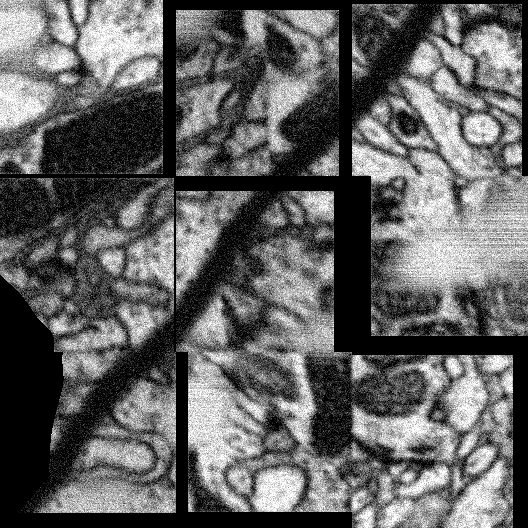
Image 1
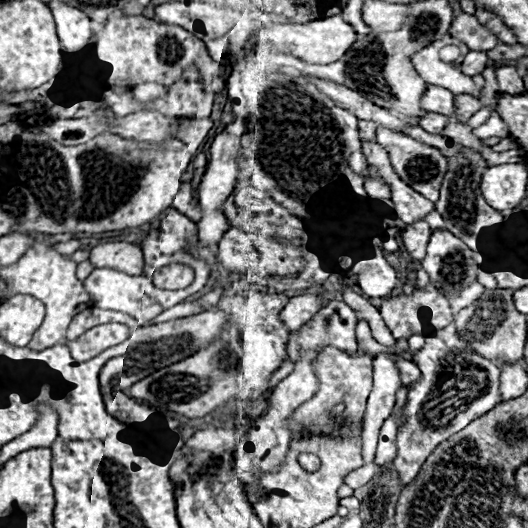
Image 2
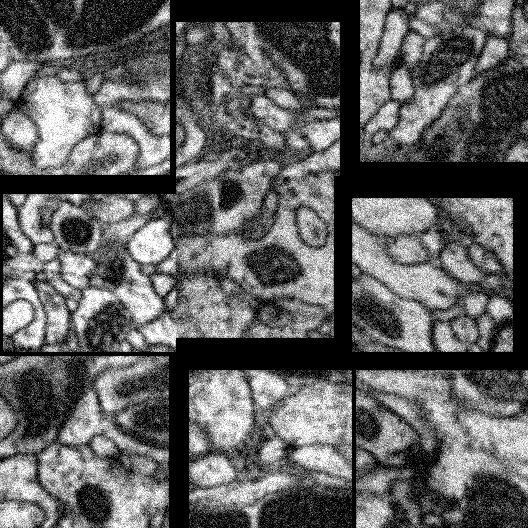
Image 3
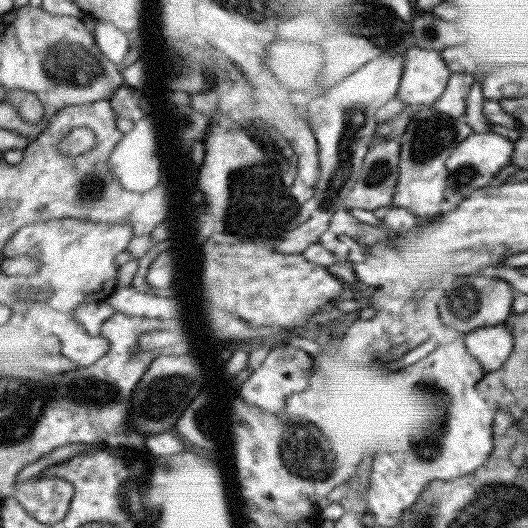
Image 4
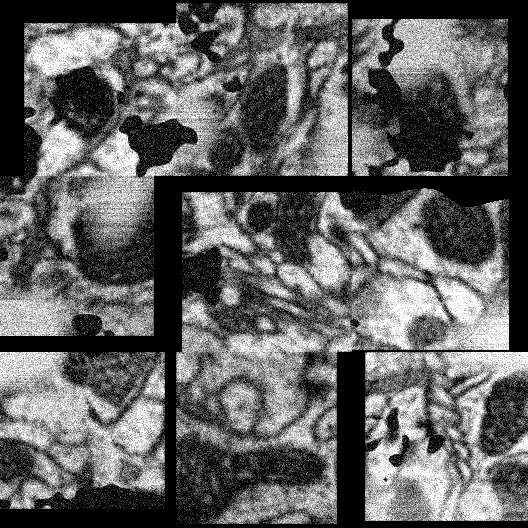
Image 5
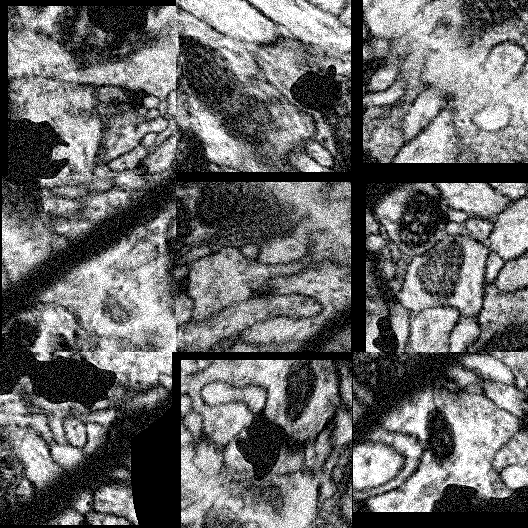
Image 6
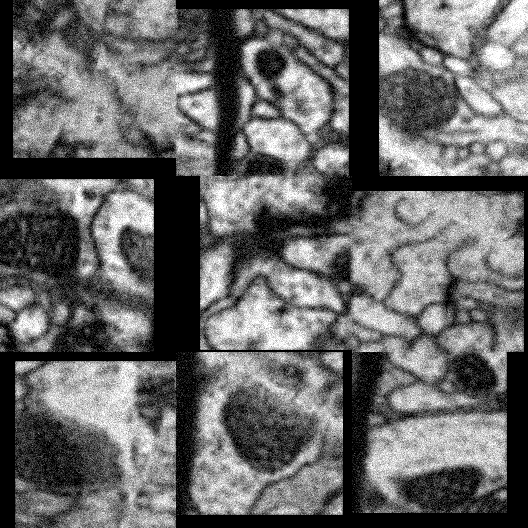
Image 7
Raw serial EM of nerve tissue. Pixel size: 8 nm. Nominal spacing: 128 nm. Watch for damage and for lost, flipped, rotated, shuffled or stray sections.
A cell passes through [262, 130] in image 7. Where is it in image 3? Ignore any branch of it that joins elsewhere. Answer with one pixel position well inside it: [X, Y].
[435, 289]

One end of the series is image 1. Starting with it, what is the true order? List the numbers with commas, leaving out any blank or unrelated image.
1, 6, 3, 2, 5, 4, 7

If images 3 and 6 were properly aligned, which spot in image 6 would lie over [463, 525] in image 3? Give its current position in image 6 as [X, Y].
[196, 105]

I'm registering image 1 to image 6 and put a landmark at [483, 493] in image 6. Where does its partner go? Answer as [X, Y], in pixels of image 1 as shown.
[224, 504]

